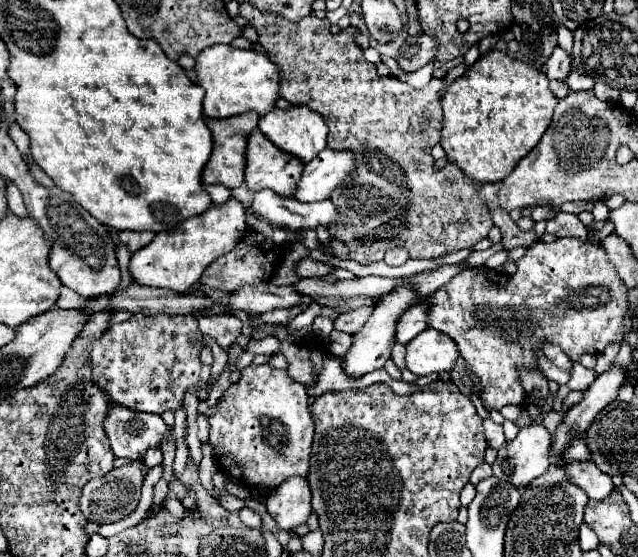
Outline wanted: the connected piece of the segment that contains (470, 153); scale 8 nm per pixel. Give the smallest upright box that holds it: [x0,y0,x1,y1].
[440,49,558,183]

